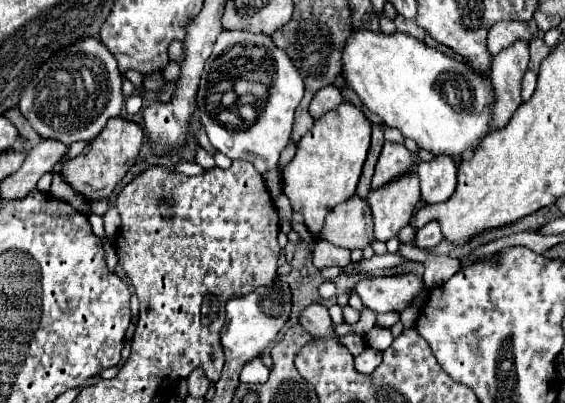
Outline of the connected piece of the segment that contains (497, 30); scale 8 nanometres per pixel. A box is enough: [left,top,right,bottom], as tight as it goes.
[486,21,530,55]

